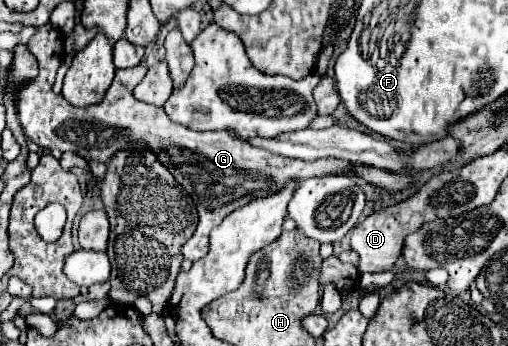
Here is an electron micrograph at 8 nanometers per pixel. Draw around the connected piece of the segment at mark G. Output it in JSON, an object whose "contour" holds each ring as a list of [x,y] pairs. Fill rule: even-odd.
{"contour":[[[48,23],[42,29],[38,29],[34,37],[30,39],[30,51],[38,59],[40,75],[28,85],[24,85],[18,93],[18,119],[22,123],[26,137],[38,143],[42,149],[50,151],[56,147],[60,151],[76,153],[88,161],[102,161],[102,163],[108,163],[110,157],[118,149],[122,149],[122,145],[136,143],[136,141],[150,145],[150,149],[158,153],[158,159],[170,169],[174,179],[190,193],[200,215],[196,233],[182,245],[184,259],[190,259],[190,261],[202,259],[210,251],[210,243],[208,243],[210,231],[226,215],[250,203],[252,199],[276,193],[290,179],[296,179],[300,183],[306,177],[340,173],[346,167],[354,167],[362,179],[390,191],[402,191],[412,185],[410,175],[394,175],[384,169],[352,165],[340,159],[302,161],[302,159],[280,157],[270,151],[252,147],[248,143],[240,143],[232,139],[226,131],[194,131],[184,125],[178,125],[170,121],[170,117],[166,115],[162,107],[146,105],[132,97],[132,83],[140,83],[142,77],[146,75],[144,63],[132,69],[118,69],[114,83],[106,91],[106,97],[102,103],[86,107],[86,109],[72,107],[70,103],[64,101],[62,95],[54,95],[52,91],[56,71],[64,57],[64,35],[52,23]]]}

